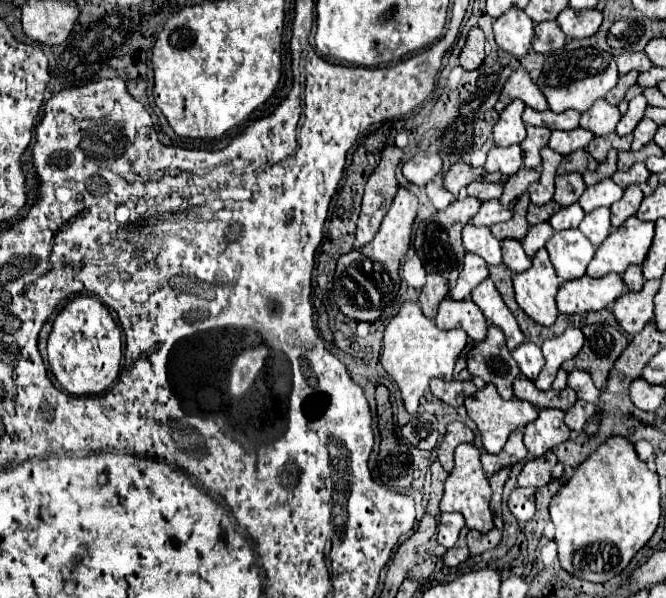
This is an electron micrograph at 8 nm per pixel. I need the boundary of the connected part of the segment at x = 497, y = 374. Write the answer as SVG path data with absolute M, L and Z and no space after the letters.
M489 326L485 340L475 342L467 354L467 370L471 376L481 376L485 382L495 384L501 398L513 398L513 380L521 374L517 362L505 346L501 328Z

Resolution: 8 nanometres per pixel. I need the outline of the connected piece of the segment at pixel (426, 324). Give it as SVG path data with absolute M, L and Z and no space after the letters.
M403 302L397 316L393 316L391 322L385 326L381 364L385 372L397 382L405 410L409 414L417 412L419 398L429 390L431 378L443 378L443 380L453 378L455 360L465 348L465 344L467 344L467 334L461 328L439 330L433 324L433 320L423 316L421 308L415 302Z

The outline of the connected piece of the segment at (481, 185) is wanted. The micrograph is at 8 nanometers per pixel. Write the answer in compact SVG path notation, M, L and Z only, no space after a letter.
M473 182L467 186L467 194L469 196L477 196L481 202L491 200L491 198L499 198L503 192L503 184L501 182Z

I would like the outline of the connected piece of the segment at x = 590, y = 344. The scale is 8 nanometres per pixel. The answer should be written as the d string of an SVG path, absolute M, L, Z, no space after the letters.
M603 324L583 326L583 334L585 334L585 344L581 352L573 360L569 360L563 368L567 372L571 372L573 368L589 372L595 386L603 390L617 356L623 352L629 340L617 328Z

